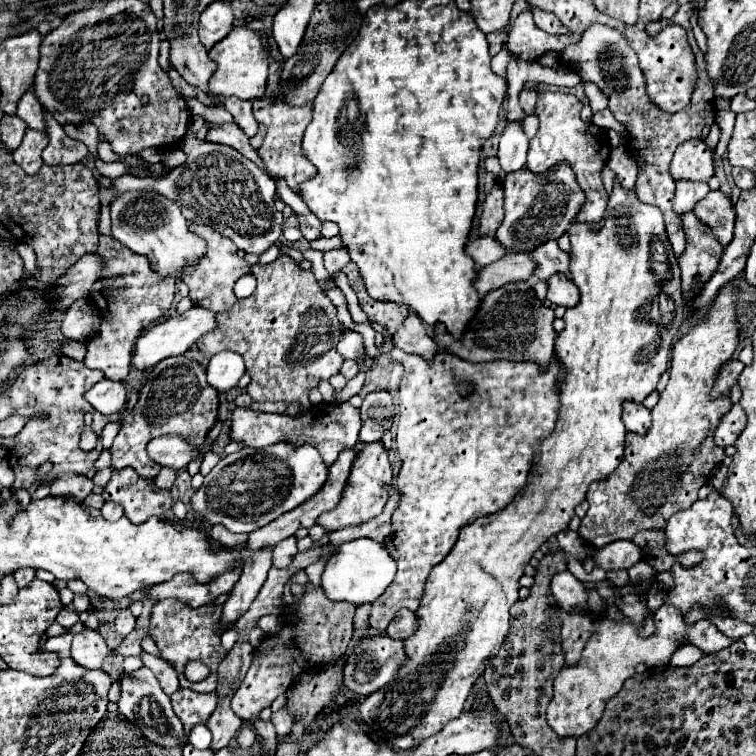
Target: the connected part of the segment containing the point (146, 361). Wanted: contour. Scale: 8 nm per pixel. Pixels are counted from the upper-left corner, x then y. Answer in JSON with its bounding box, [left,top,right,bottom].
[131,307,217,371]

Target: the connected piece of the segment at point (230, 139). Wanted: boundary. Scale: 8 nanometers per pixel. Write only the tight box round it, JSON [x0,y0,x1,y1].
[205,123,265,169]

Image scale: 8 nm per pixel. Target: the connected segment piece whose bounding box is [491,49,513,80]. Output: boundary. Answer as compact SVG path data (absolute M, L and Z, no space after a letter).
M502 49L497 55L492 57L491 67L494 73L506 80L505 69L512 58L513 56L508 49Z

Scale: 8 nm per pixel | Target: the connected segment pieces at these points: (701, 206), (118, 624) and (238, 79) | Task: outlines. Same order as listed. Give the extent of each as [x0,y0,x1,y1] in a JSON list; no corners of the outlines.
[[693,191,735,247],[115,609,135,635],[209,27,269,101]]

